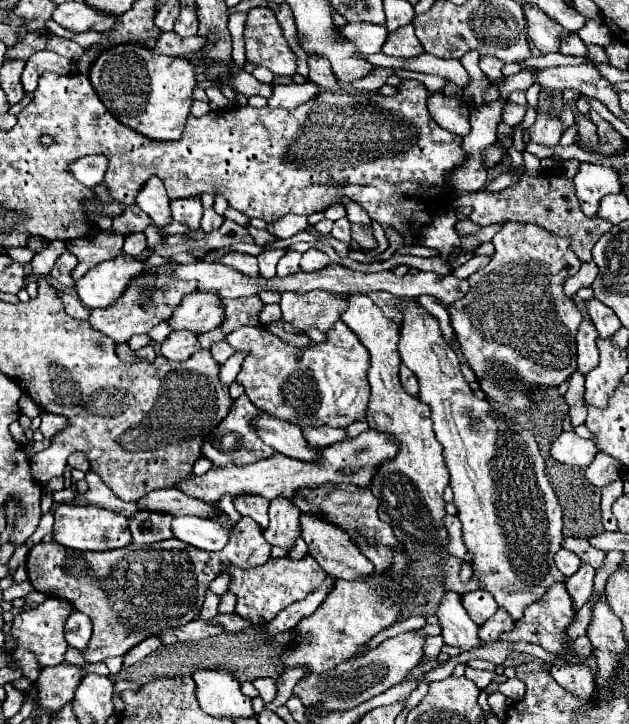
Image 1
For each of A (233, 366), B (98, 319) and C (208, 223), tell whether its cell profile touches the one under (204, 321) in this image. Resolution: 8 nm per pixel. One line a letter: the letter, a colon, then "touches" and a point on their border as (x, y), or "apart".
A: apart
B: touches (180, 303)
C: apart

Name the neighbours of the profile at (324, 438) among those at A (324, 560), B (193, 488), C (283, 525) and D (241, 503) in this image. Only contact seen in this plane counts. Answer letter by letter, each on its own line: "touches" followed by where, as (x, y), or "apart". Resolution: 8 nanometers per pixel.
A: apart
B: touches (331, 444)
C: apart
D: apart

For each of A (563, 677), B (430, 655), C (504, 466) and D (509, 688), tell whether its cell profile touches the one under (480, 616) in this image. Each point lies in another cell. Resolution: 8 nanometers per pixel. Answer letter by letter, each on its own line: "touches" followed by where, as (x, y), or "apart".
A: apart
B: apart
C: touches (491, 595)
D: apart

